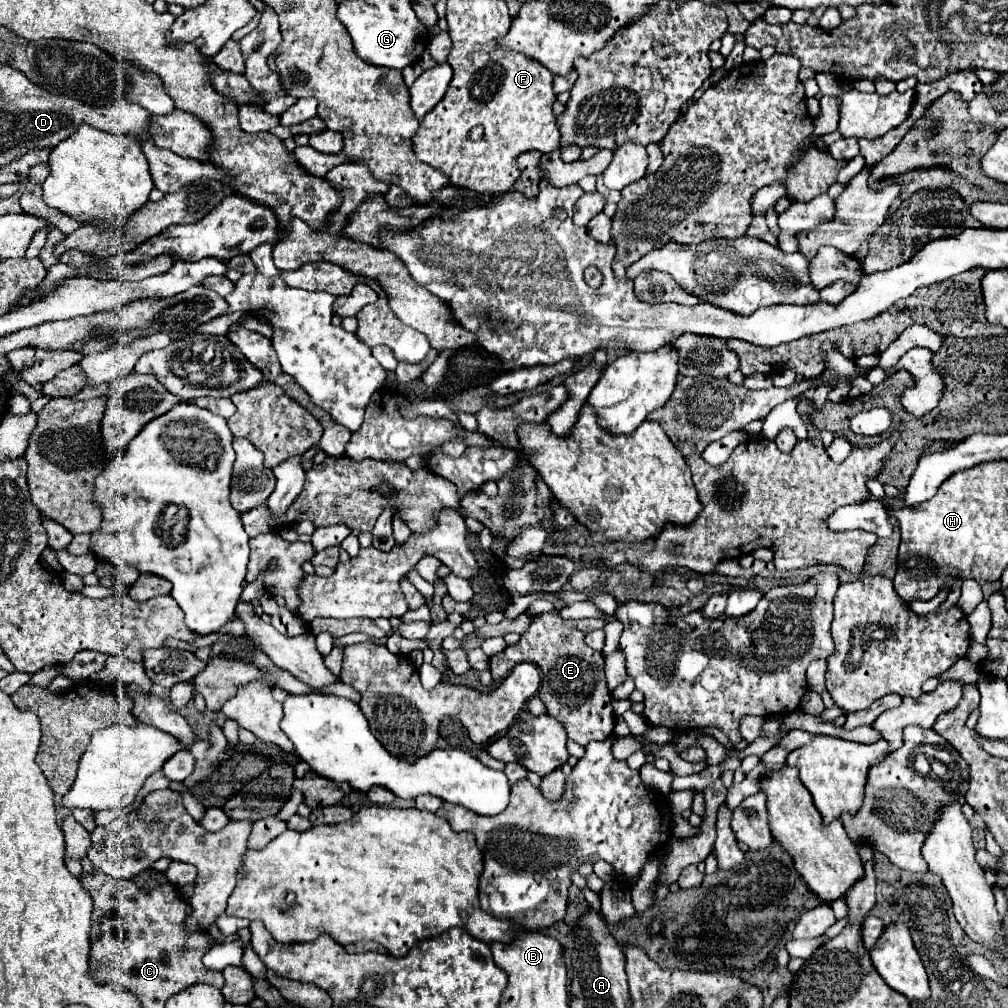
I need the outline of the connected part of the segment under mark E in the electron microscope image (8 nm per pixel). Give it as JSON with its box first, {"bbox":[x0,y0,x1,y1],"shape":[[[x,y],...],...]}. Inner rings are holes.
{"bbox":[489,611,615,747],"shape":[[[557,611],[541,613],[527,631],[521,633],[521,639],[515,645],[505,647],[489,659],[489,671],[495,681],[503,681],[515,665],[525,661],[541,669],[539,697],[545,703],[547,713],[565,725],[569,739],[585,747],[591,741],[605,741],[613,735],[615,711],[611,707],[611,691],[605,685],[603,655],[587,647],[583,631],[569,627]]]}

